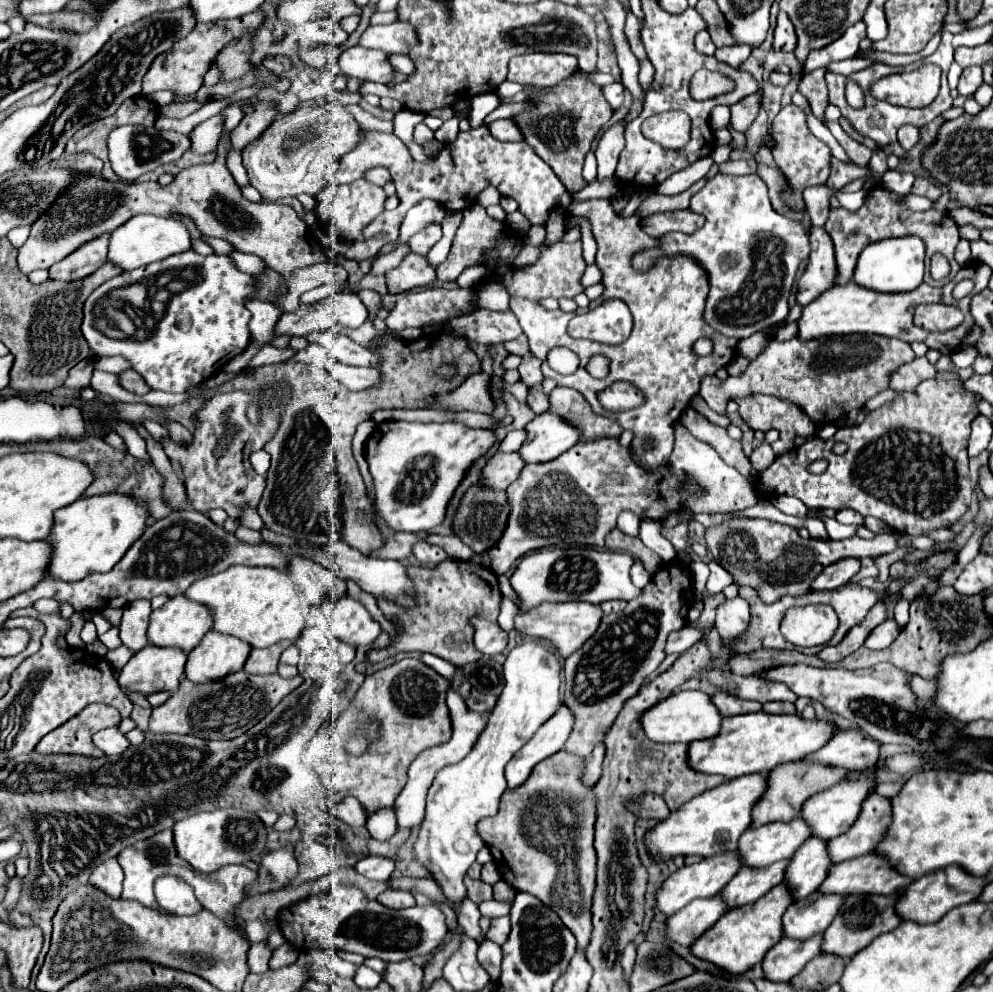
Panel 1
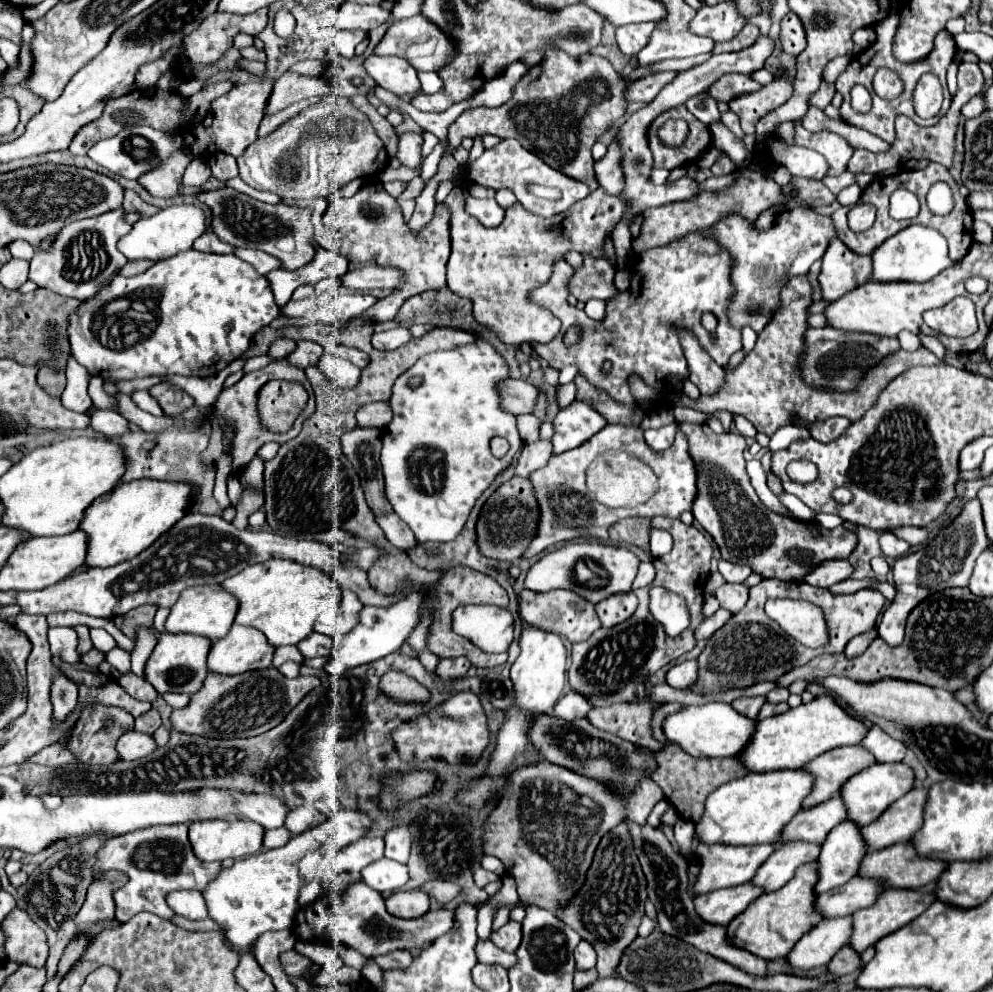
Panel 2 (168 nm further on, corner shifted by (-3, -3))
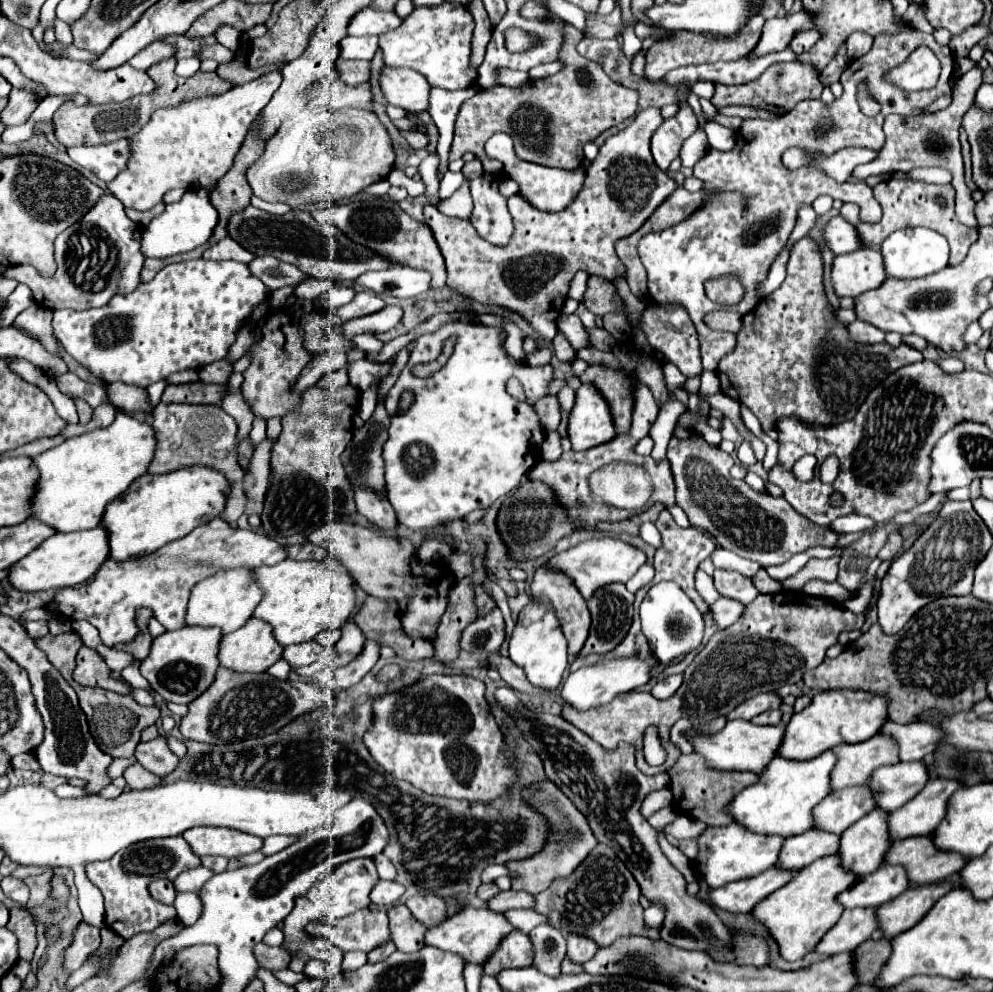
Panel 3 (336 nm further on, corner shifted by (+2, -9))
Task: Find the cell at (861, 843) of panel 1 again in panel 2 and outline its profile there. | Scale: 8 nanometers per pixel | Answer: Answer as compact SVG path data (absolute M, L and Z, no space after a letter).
M914 788L900 800L896 800L878 820L862 828L862 836L870 850L882 850L886 846L908 842L924 824L928 788Z

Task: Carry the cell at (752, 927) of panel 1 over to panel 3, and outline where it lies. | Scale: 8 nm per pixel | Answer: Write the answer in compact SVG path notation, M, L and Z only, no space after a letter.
M825 856L815 860L813 864L801 868L795 872L795 876L787 882L785 888L775 890L775 894L769 894L769 898L761 900L751 916L767 926L771 938L779 946L779 954L783 960L799 960L805 954L817 946L817 942L823 938L825 930L829 930L837 918L841 916L841 906L837 906L835 896L849 888L855 882L855 876L839 866L839 856Z

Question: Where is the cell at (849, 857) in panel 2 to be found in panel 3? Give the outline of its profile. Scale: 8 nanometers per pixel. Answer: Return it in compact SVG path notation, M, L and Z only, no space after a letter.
M871 810L841 834L837 852L841 866L857 878L875 872L883 862L885 850L891 846L885 818L885 812Z

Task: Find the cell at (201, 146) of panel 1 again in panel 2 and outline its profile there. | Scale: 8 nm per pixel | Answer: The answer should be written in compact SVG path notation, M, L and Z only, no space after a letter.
M194 160L186 172L184 172L184 178L182 178L182 184L184 186L202 186L206 180L210 178L210 168L204 160Z

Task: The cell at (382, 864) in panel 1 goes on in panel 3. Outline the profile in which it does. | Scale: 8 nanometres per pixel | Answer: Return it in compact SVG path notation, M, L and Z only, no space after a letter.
M379 880L371 890L371 902L377 906L391 906L395 904L405 892L405 886L397 880Z

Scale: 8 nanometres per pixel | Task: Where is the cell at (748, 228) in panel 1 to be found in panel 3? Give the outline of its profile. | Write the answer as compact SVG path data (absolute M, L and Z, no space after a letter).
M835 216L825 224L823 238L833 254L845 254L863 248L861 242L857 242L857 230L853 230L853 226L849 226L849 222L845 222L841 216Z

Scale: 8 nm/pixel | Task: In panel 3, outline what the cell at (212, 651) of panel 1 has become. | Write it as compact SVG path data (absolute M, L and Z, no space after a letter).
M249 618L245 626L221 638L219 666L235 672L265 672L283 654L283 648L271 634L271 626Z

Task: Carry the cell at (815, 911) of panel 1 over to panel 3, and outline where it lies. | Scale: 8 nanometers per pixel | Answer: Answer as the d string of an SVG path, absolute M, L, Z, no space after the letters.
M881 866L873 874L859 878L851 888L843 890L837 896L837 902L843 908L875 908L897 894L901 894L909 886L907 874L901 866Z

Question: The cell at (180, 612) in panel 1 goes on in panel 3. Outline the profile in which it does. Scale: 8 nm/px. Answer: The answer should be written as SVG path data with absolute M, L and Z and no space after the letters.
M249 568L221 570L219 574L199 582L191 590L185 624L187 626L205 626L205 628L217 626L217 628L221 628L223 634L229 634L229 632L235 632L237 628L241 628L251 618L257 602L261 602L261 588L253 582Z

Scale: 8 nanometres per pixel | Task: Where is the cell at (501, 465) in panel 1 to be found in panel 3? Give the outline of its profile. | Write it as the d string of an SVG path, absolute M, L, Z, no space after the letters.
M549 432L545 436L545 442L543 442L543 452L541 452L541 460L547 460L547 462L553 462L561 456L561 446L559 446L559 434L557 432Z

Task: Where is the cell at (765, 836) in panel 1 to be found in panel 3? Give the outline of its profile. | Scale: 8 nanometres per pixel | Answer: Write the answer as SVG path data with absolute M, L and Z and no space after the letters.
M851 786L831 792L813 808L813 828L841 834L853 822L873 810L871 790L867 786Z

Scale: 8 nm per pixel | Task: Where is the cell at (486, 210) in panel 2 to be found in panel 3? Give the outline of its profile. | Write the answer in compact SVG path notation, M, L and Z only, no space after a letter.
M479 176L471 180L471 196L473 196L473 212L471 224L481 238L493 244L509 242L513 234L513 220L507 212L507 202L497 190L495 176Z

